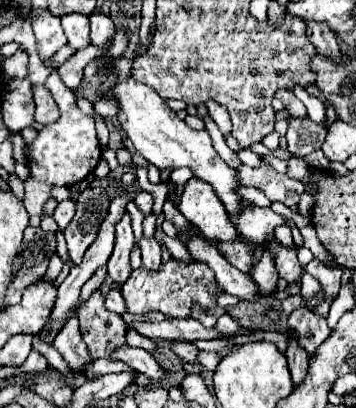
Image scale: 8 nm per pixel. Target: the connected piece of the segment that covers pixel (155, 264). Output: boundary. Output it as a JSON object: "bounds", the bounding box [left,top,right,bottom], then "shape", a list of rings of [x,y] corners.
{"bounds":[137,236,161,270],"shape":[[[143,236],[137,244],[139,244],[139,250],[141,250],[143,266],[147,266],[149,270],[157,270],[161,266],[161,246],[157,244],[157,240]]]}

